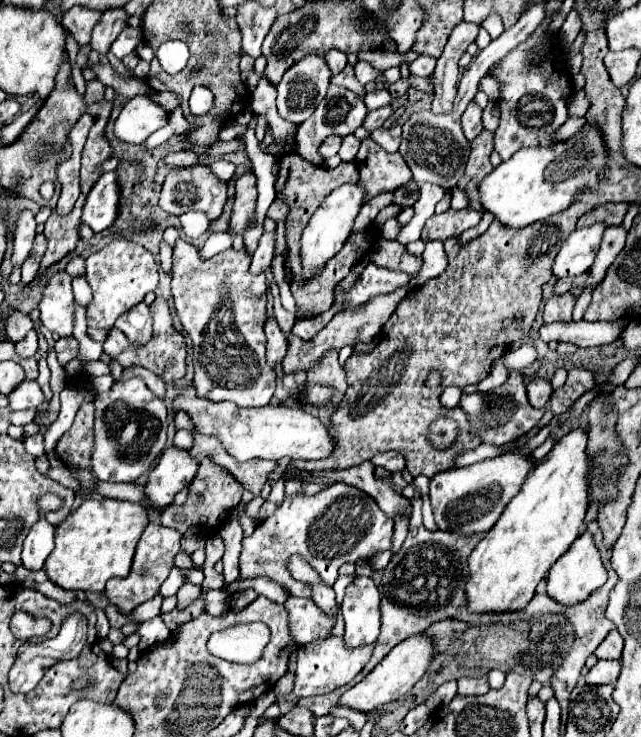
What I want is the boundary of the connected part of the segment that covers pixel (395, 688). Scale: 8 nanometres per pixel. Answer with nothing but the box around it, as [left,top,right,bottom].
[338,632,436,712]

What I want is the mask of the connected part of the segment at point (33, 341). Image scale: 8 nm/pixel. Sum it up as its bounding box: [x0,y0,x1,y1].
[16,330,38,358]

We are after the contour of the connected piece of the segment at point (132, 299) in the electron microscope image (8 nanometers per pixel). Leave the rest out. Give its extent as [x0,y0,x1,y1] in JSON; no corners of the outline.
[86,236,158,330]

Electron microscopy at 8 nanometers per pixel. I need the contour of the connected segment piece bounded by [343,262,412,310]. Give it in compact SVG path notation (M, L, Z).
M370 262L370 264L362 270L360 280L355 283L354 288L344 296L343 310L350 310L350 308L356 307L356 304L364 304L364 302L368 302L372 296L376 296L376 294L392 292L392 290L398 288L400 284L408 284L410 278L412 278L412 276L406 274L406 272L380 268L380 266L376 266L374 262Z

